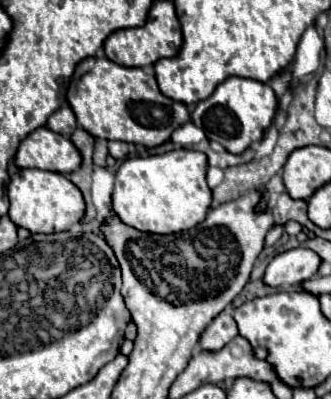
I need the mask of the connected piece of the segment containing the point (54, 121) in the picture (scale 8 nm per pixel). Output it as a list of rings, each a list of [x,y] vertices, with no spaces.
[[[63,104],[57,112],[53,112],[47,118],[47,128],[61,134],[61,136],[65,136],[65,138],[73,134],[73,130],[77,128],[77,120],[75,120],[75,114],[69,108],[69,104]]]

